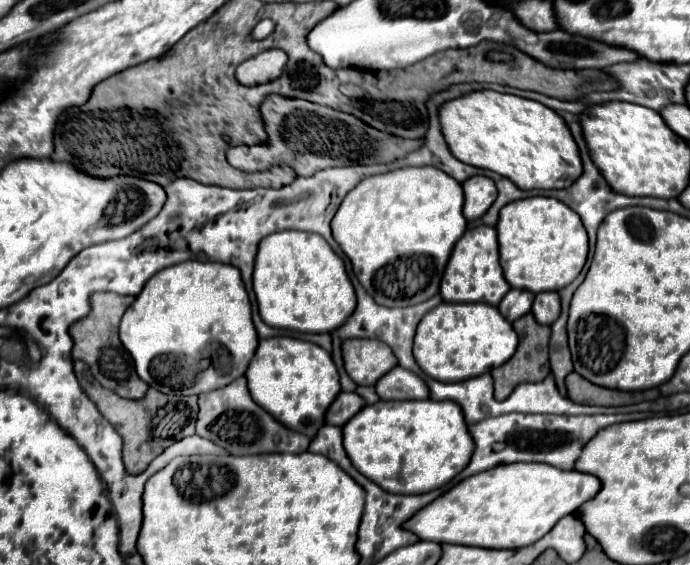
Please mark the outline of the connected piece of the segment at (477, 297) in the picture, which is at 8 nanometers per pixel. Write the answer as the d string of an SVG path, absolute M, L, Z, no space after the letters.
M484 224L468 228L452 250L452 256L440 282L440 296L446 302L486 302L498 306L498 302L506 296L508 290L510 284L506 282L498 260L496 230Z

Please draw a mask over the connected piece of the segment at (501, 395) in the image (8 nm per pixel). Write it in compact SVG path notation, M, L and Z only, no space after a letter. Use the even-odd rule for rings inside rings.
M526 314L514 322L514 330L520 338L516 354L512 356L512 360L508 360L506 364L502 364L490 372L494 378L494 398L496 400L506 400L520 382L540 382L550 372L550 364L548 364L550 326L540 326L540 324L536 324L532 314Z

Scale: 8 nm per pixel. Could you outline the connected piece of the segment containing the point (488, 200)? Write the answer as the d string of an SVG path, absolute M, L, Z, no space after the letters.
M472 176L462 182L464 188L464 218L480 218L496 200L496 186L488 176Z

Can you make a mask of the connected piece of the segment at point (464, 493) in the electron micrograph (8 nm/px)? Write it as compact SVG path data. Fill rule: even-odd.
M516 462L516 464L502 464L488 472L476 474L468 480L462 480L454 488L450 488L446 494L442 494L438 500L434 500L426 510L420 510L404 528L412 530L420 540L432 540L438 544L464 544L464 546L480 546L480 548L522 548L538 542L542 536L546 536L554 524L574 514L584 502L592 500L600 492L600 480L592 474L582 472L566 472L548 464L528 464L528 462Z

